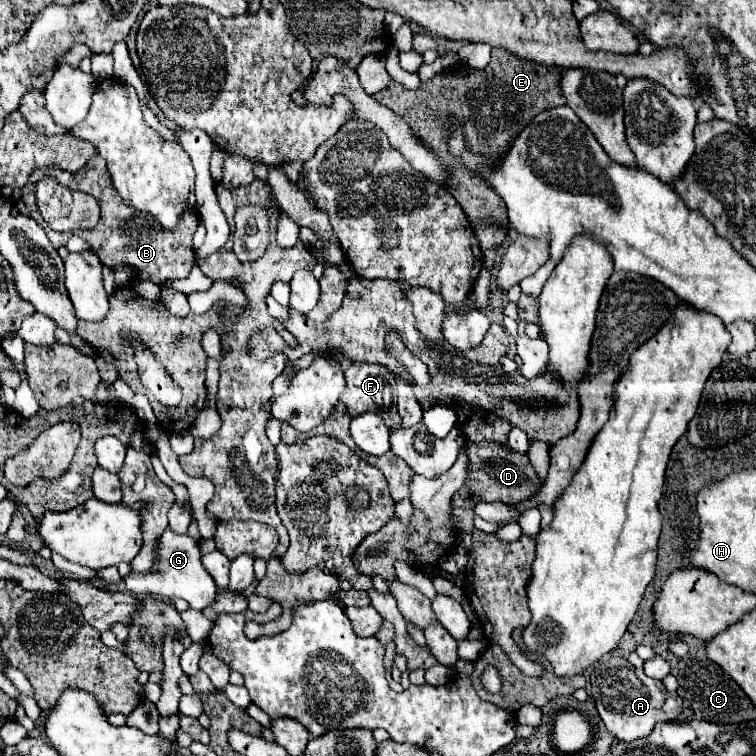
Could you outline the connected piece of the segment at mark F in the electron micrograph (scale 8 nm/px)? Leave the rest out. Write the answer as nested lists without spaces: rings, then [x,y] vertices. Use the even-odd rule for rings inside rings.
[[[352,364],[346,372],[346,392],[342,394],[340,402],[348,408],[350,416],[358,416],[362,412],[376,412],[382,416],[386,426],[398,428],[400,426],[400,414],[396,408],[396,378],[394,374],[380,364]]]

